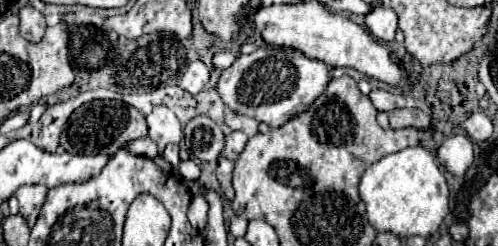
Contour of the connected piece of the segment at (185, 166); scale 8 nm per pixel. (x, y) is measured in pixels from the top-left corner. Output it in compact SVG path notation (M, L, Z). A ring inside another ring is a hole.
M192 159L182 161L180 167L178 167L178 171L180 171L180 175L182 175L186 181L196 181L196 179L200 177L200 169L198 169L198 165L196 165Z

